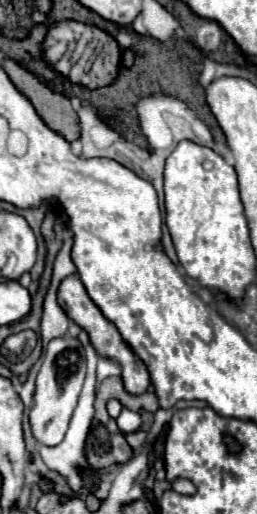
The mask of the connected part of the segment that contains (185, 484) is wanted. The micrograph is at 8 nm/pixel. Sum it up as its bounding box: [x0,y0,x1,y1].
[172,480,196,496]

